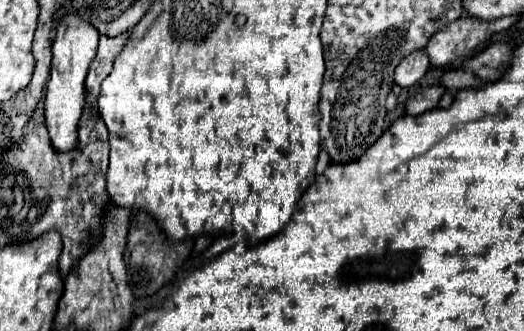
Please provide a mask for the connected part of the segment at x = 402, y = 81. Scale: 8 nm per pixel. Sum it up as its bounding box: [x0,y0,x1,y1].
[394,51,428,89]

